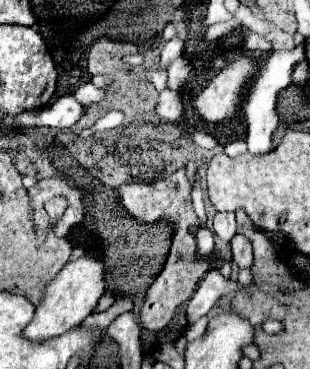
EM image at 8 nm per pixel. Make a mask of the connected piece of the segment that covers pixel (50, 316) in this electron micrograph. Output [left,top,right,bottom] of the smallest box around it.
[24,255,106,341]

